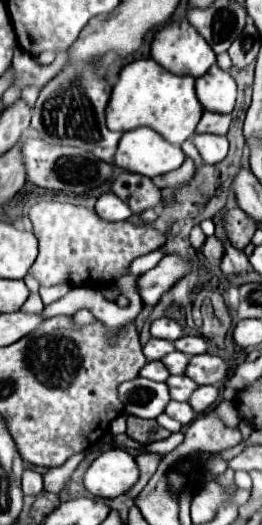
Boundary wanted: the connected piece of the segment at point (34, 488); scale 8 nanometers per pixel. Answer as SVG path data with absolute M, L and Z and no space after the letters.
M31 468L23 470L23 492L27 496L37 496L43 492L43 476Z

